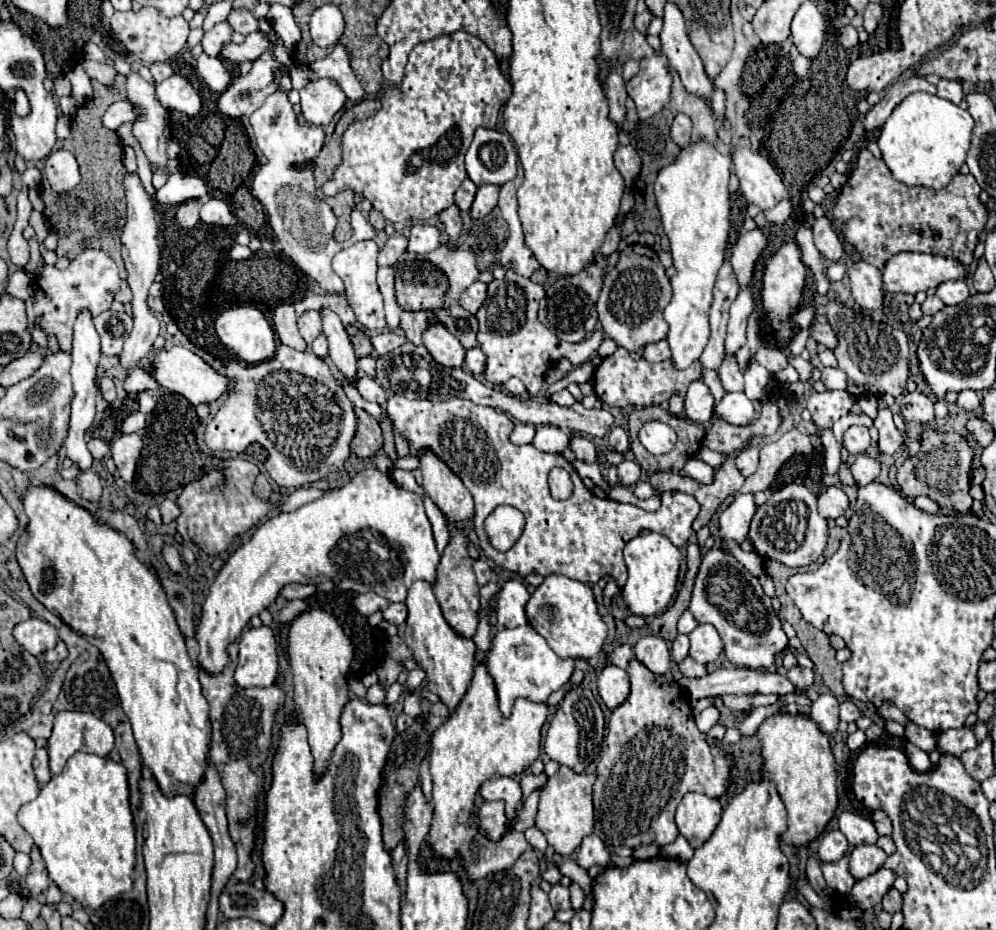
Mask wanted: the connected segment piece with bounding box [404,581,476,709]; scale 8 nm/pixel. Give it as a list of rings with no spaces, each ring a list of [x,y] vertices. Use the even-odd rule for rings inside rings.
[[[416,581],[408,589],[406,607],[408,619],[404,639],[414,653],[414,659],[424,667],[424,673],[428,677],[428,689],[436,693],[450,709],[456,709],[474,675],[474,641],[458,635],[448,625],[428,581]]]

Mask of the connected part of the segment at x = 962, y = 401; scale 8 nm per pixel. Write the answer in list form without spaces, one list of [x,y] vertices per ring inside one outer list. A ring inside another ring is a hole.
[[[966,389],[966,391],[958,393],[958,401],[956,401],[956,405],[958,405],[958,407],[962,407],[964,411],[972,413],[972,411],[976,411],[976,409],[980,407],[980,399],[978,399],[976,391],[970,391],[970,389]]]

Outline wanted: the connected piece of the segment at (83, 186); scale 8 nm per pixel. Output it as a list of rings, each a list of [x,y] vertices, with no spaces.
[[[118,75],[116,85],[112,89],[104,87],[96,79],[92,81],[94,95],[82,107],[78,107],[76,117],[72,117],[72,137],[78,137],[78,165],[82,181],[66,193],[56,193],[50,189],[48,181],[42,179],[40,197],[44,201],[44,215],[58,233],[58,257],[68,257],[70,261],[76,259],[86,247],[104,251],[110,259],[116,261],[122,279],[126,279],[126,269],[120,257],[120,235],[122,227],[126,225],[126,197],[124,197],[124,177],[126,169],[122,165],[122,145],[116,131],[106,129],[102,125],[102,115],[106,109],[126,97],[126,77]]]

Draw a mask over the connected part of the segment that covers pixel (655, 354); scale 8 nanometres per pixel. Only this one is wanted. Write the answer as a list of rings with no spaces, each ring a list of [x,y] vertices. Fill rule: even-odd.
[[[658,341],[658,343],[648,343],[644,345],[644,359],[646,361],[666,361],[670,357],[670,349],[668,349],[668,341]]]

